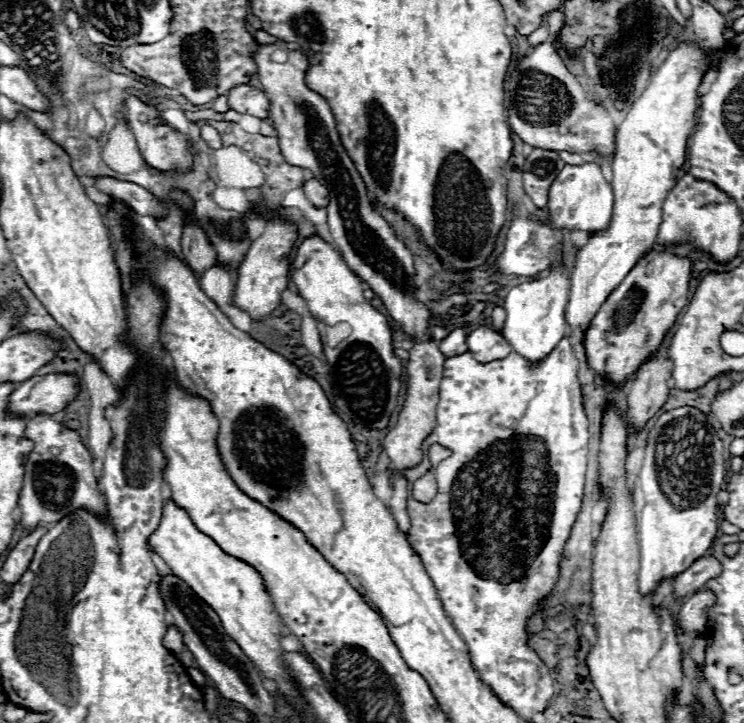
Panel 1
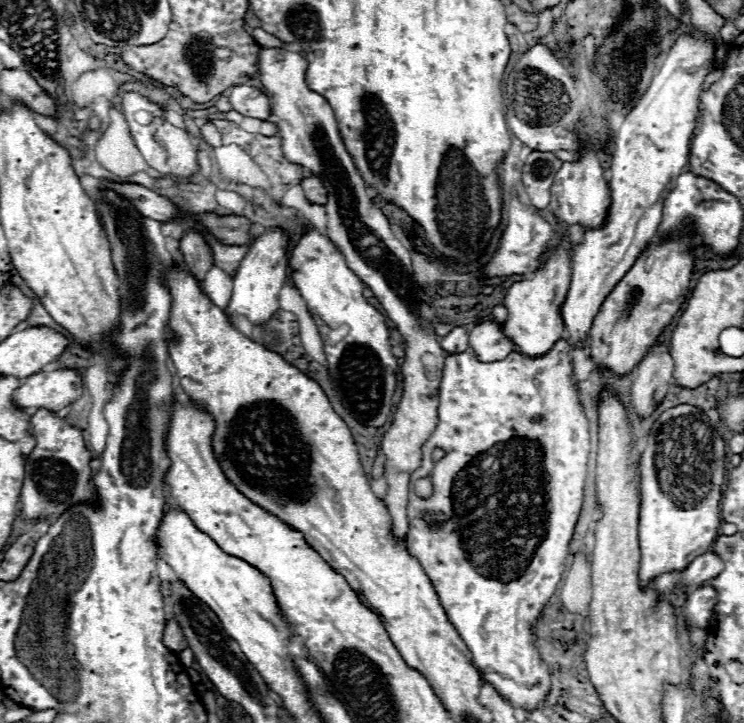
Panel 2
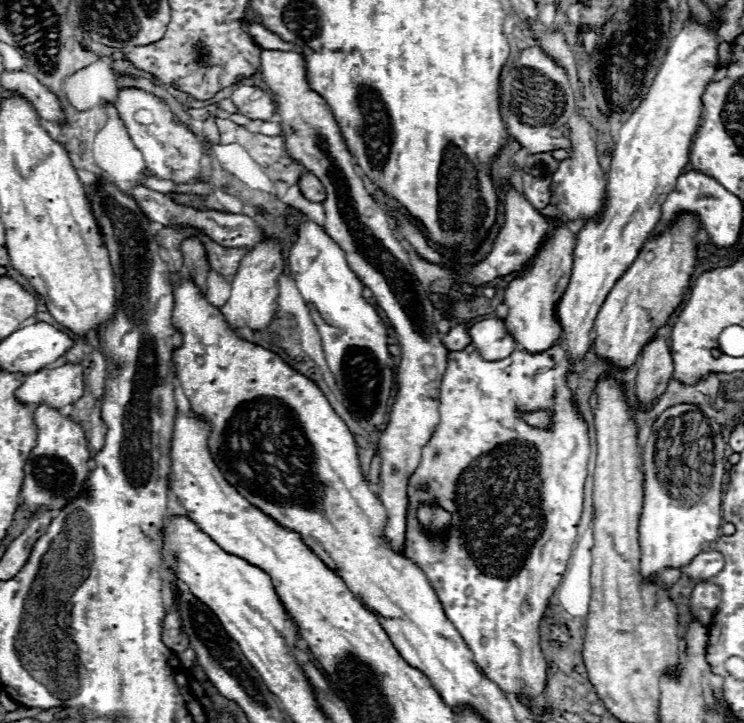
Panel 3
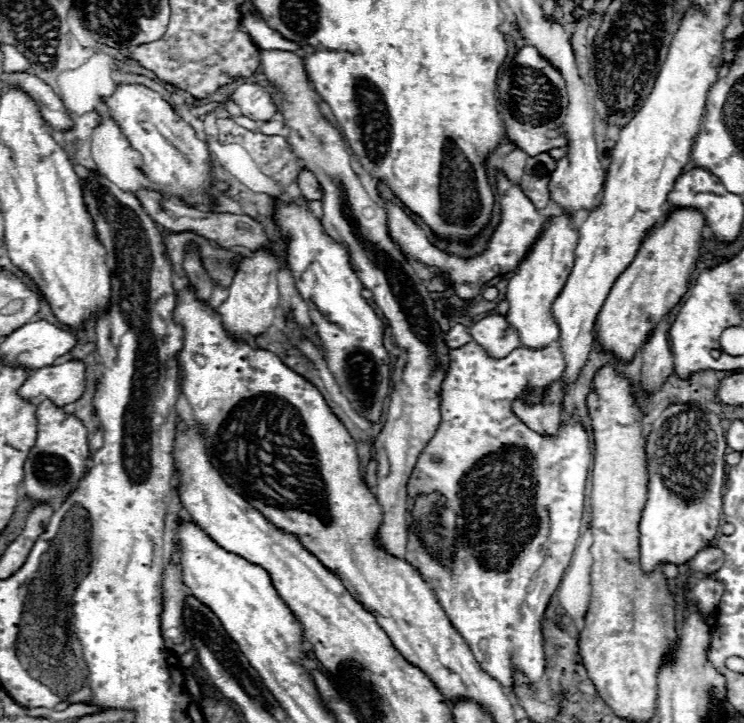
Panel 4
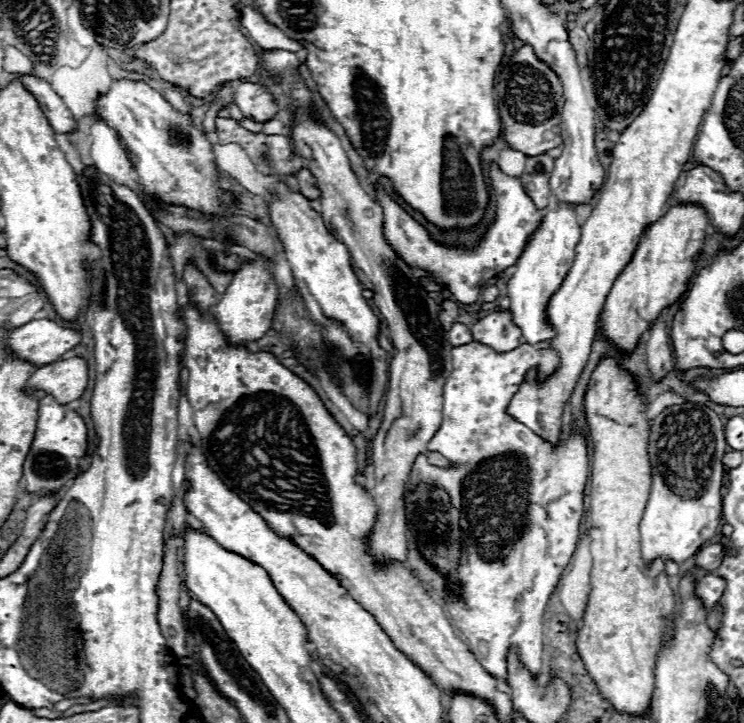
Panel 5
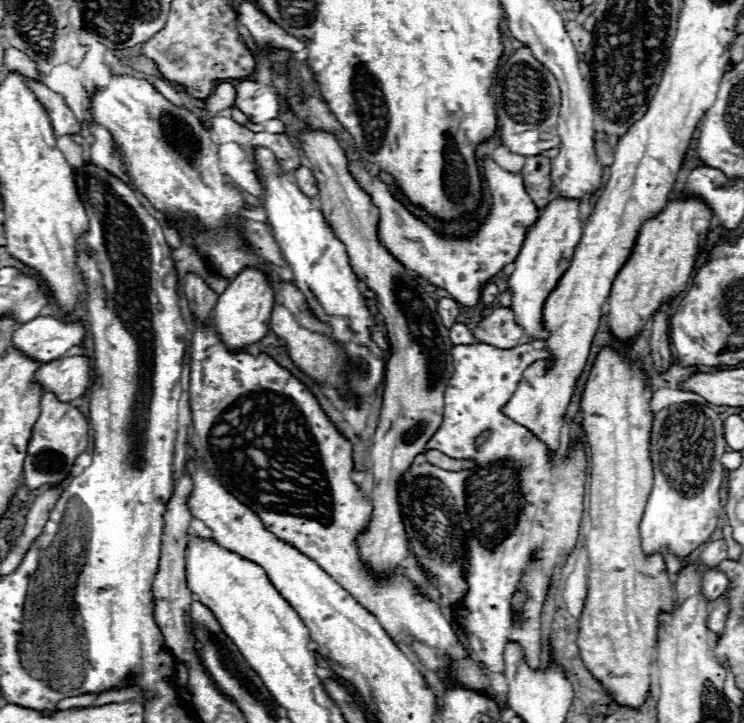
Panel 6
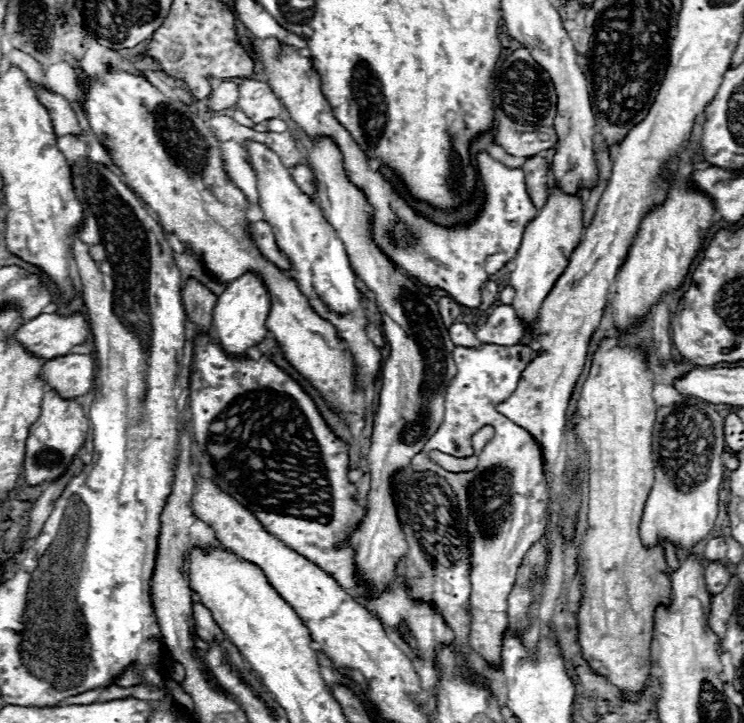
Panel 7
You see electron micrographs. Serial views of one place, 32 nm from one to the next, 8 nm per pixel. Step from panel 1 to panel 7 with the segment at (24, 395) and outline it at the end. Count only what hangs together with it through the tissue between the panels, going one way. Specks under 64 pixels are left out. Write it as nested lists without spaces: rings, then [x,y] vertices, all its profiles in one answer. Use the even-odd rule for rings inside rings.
[[[66,354],[44,364],[44,380],[64,398],[84,396],[94,386],[94,356]]]

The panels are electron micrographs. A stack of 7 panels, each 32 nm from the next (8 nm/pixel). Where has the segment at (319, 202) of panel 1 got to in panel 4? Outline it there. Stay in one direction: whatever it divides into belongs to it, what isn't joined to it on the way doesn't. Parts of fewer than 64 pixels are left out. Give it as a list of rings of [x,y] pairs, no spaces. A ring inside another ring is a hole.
[[[302,170],[298,174],[298,186],[300,186],[300,192],[304,198],[308,200],[322,200],[322,188],[316,180],[314,174],[310,174],[308,170]]]

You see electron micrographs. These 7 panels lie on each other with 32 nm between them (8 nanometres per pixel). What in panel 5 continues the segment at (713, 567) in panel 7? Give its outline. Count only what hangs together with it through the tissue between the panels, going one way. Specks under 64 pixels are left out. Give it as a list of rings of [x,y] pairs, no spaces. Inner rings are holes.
[[[708,572],[700,582],[698,582],[698,596],[704,600],[704,604],[710,608],[720,600],[720,596],[726,590],[726,580],[714,572]]]

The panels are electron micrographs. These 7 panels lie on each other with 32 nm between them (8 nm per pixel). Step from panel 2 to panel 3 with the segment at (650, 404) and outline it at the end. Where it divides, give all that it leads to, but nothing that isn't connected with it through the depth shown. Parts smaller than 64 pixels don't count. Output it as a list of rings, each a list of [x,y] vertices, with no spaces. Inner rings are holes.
[[[656,334],[654,340],[648,346],[644,346],[642,352],[642,360],[634,384],[636,400],[644,408],[648,408],[652,400],[666,390],[672,372],[674,372],[674,364],[672,364],[672,354],[668,350],[666,338],[662,334]]]

